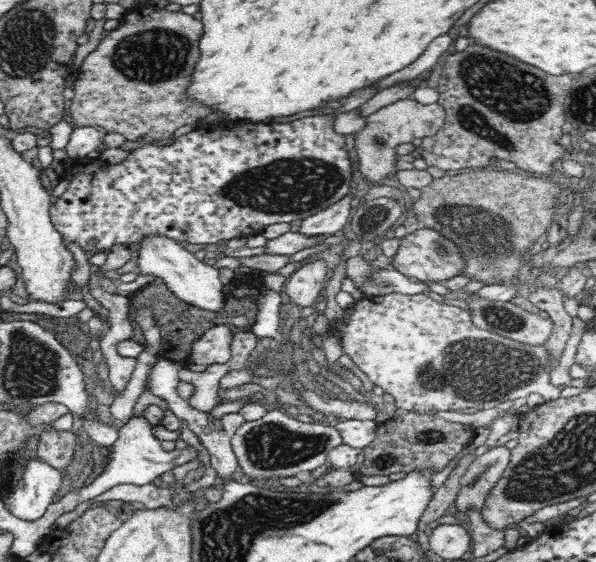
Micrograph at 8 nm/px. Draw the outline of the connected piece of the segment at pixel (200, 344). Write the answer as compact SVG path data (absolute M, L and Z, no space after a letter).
M217 325L210 328L194 344L190 364L187 370L192 372L205 372L212 364L224 364L232 358L233 334L228 326Z

